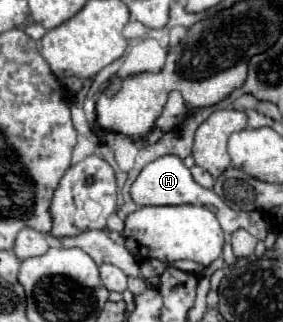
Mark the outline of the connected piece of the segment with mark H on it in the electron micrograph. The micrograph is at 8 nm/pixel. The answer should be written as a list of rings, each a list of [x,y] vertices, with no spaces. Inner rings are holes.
[[[161,156],[157,160],[153,160],[151,164],[147,164],[141,170],[141,174],[137,176],[135,184],[131,186],[131,192],[133,192],[131,198],[137,206],[181,206],[181,204],[205,206],[211,212],[215,212],[225,234],[231,234],[239,228],[249,228],[249,230],[253,230],[253,236],[259,240],[263,240],[267,236],[267,214],[263,214],[263,212],[247,214],[247,212],[231,210],[213,190],[207,190],[193,180],[189,168],[183,164],[183,160],[179,156]]]

